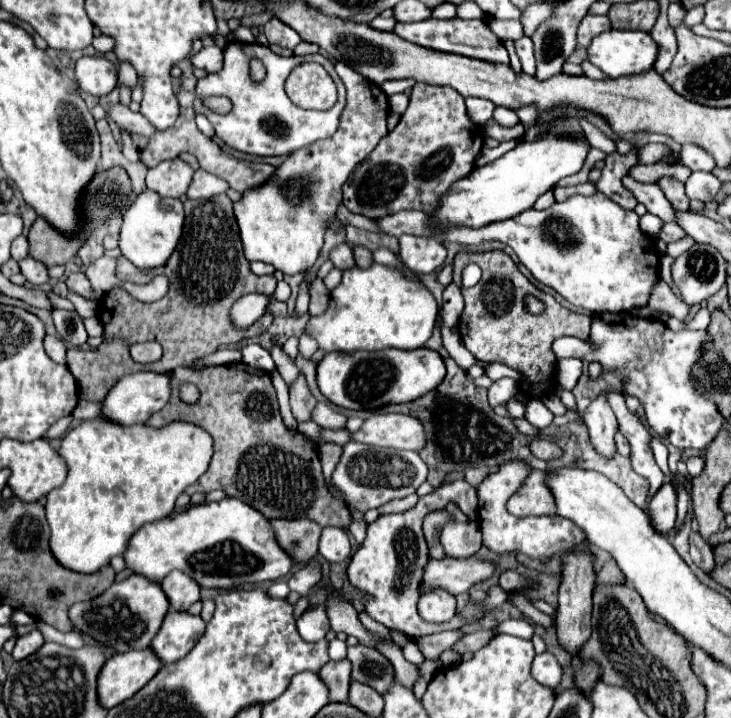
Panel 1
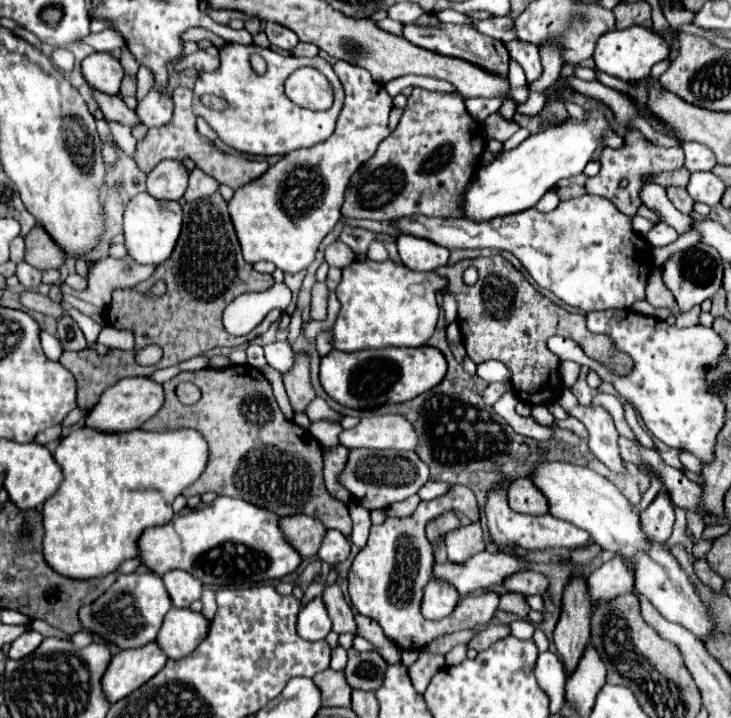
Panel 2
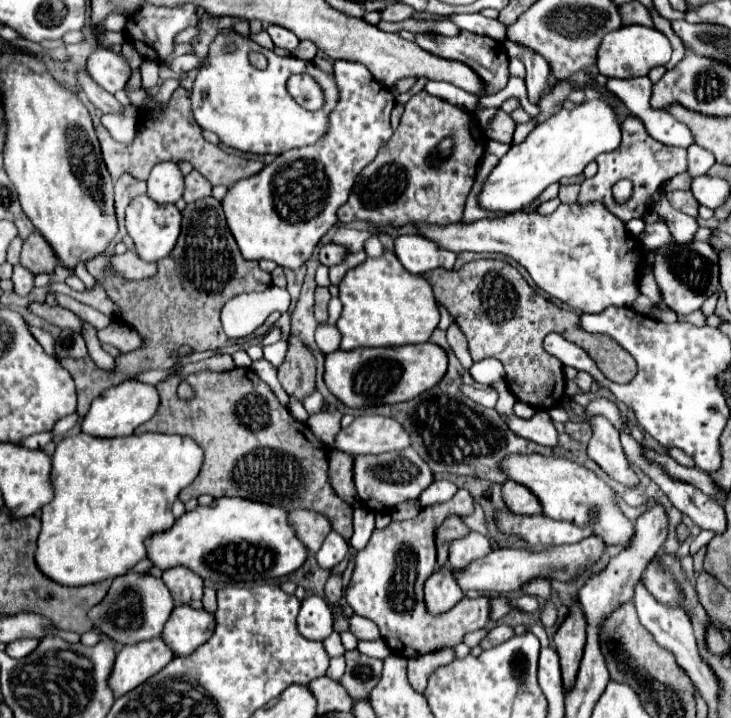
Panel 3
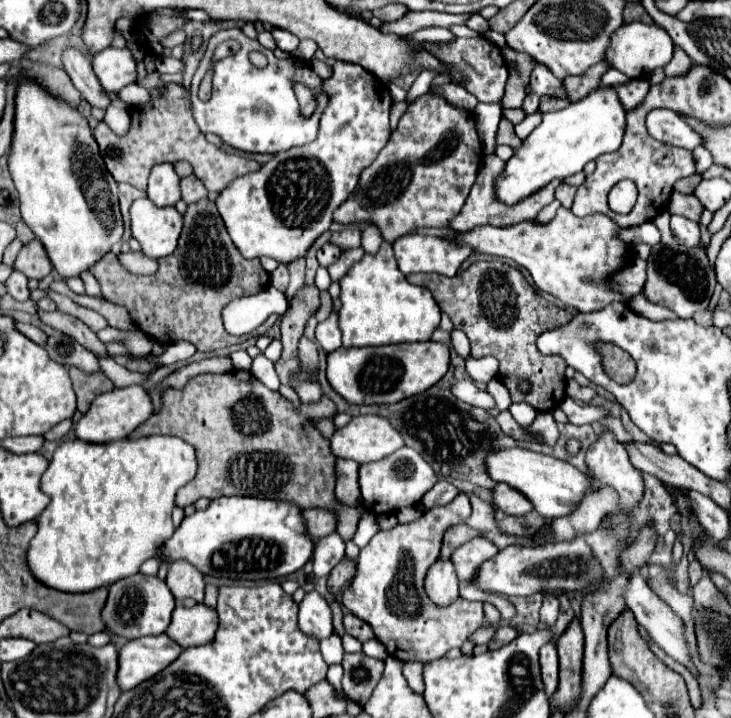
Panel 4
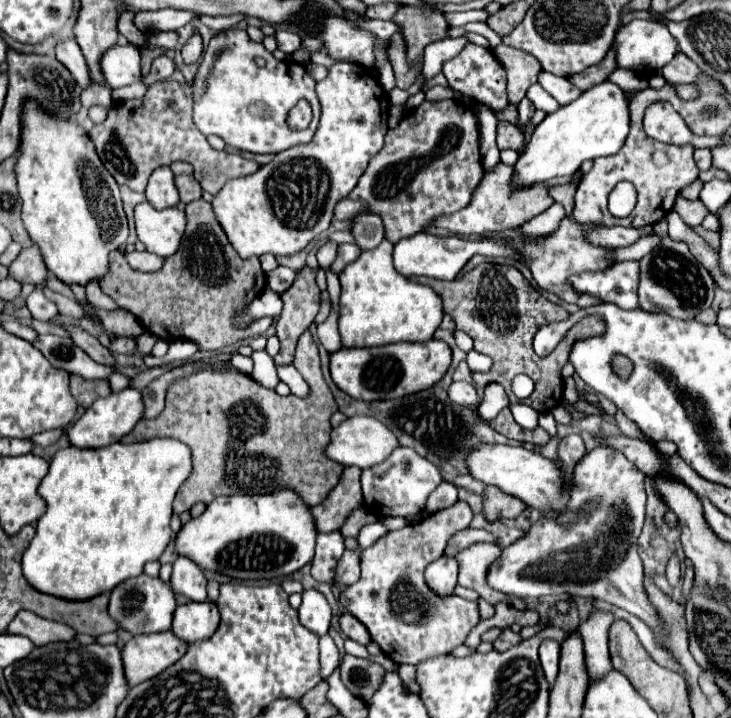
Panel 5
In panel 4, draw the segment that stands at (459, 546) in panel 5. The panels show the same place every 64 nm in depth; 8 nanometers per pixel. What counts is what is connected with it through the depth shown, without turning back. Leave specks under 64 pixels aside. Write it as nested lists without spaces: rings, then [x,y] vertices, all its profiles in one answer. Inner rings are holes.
[[[466,524],[452,526],[452,528],[446,532],[446,536],[444,536],[442,552],[440,552],[440,560],[450,560],[452,552],[454,552],[460,544],[464,544],[464,542],[468,542],[468,540],[476,538],[476,536],[482,536],[482,534],[480,534],[478,530],[474,530],[474,528],[470,528],[470,526],[466,526]]]

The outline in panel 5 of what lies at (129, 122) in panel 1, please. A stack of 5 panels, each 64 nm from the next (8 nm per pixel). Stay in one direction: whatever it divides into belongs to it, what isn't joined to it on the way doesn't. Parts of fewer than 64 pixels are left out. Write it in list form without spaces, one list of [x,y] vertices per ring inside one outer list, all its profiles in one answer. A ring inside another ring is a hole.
[[[72,38],[56,42],[56,58],[72,72],[72,76],[76,78],[76,82],[82,88],[86,88],[90,84],[90,72],[88,72],[86,60],[84,60],[78,44]]]

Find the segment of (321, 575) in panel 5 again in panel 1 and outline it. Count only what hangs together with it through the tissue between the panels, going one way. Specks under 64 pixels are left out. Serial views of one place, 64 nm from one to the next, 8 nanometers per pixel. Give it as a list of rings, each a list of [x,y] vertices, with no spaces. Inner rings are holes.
[[[324,528],[322,538],[320,538],[320,556],[326,558],[328,562],[342,562],[350,556],[350,542],[348,542],[348,532],[342,528]]]

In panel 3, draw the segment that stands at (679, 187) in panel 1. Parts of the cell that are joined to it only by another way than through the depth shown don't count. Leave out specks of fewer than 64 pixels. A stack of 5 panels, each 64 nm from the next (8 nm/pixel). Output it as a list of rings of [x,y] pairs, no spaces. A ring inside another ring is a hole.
[[[666,192],[668,202],[672,204],[672,208],[688,214],[688,216],[698,216],[698,202],[694,200],[694,196],[690,192]]]

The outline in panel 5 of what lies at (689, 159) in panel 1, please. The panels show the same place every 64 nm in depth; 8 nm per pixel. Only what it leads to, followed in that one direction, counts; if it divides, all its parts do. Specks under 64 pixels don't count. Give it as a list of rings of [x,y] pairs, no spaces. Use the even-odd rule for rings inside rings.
[[[696,148],[694,150],[694,160],[700,170],[708,170],[712,166],[712,152],[706,148]]]

